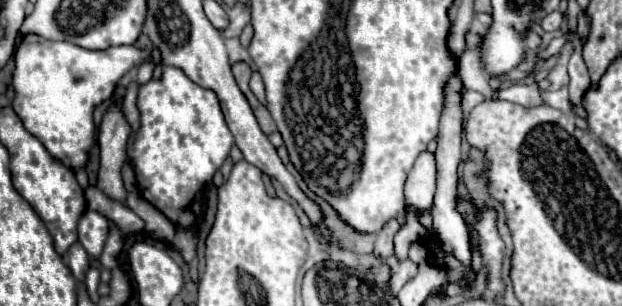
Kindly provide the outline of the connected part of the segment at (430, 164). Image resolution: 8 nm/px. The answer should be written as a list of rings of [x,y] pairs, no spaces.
[[[424,150],[406,180],[406,204],[414,208],[430,208],[436,192],[436,160],[434,154]]]

